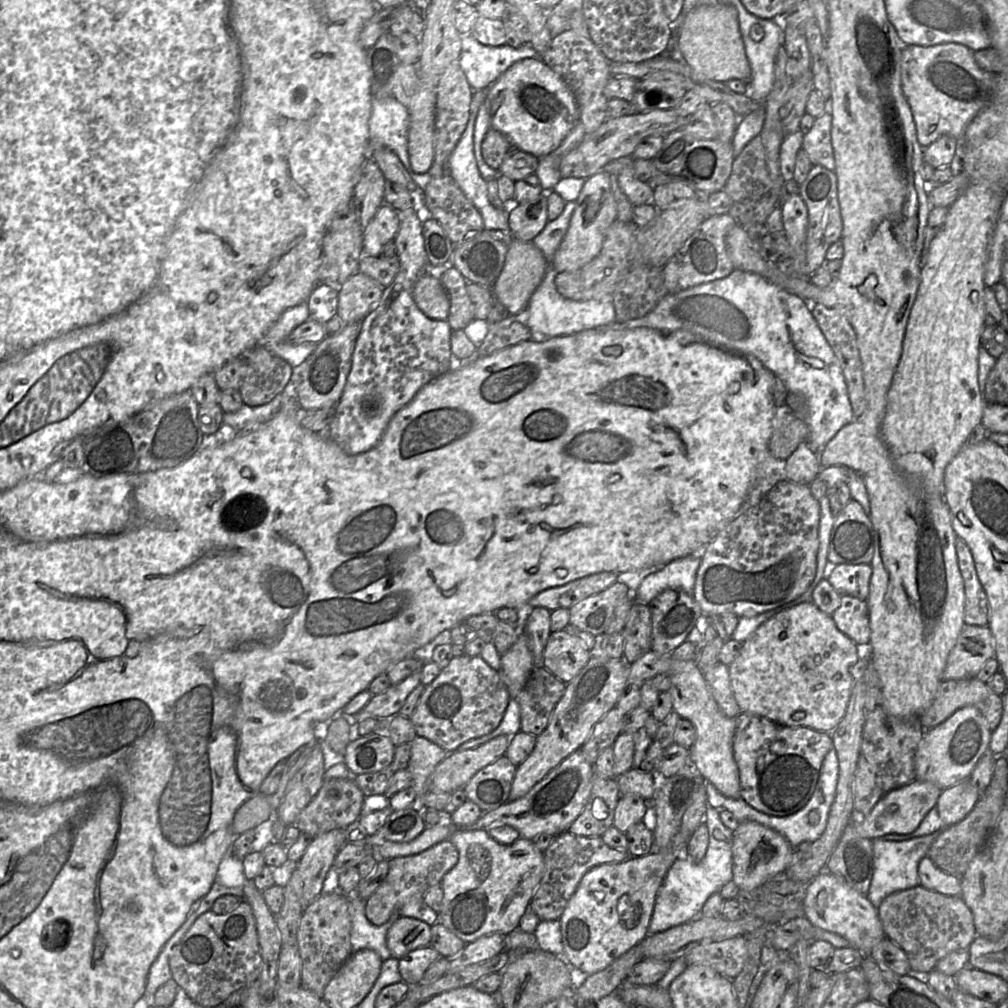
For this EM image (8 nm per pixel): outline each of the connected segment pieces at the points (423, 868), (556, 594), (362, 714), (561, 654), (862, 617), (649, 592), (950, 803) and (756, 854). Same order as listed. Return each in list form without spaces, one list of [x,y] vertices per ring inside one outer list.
[[[448,839],[421,853],[388,860],[389,871],[386,878],[366,900],[367,919],[373,925],[382,925],[394,911],[401,909],[409,900],[423,899],[426,891],[440,884],[444,875],[457,864],[458,859],[458,850]]]
[[[600,572],[543,590],[527,603],[527,609],[544,607],[551,612],[559,608],[569,609],[581,600],[595,595],[615,582],[619,573]]]
[[[416,671],[403,681],[391,685],[384,693],[371,697],[367,705],[356,715],[357,723],[368,718],[393,717],[399,714],[406,698],[421,682],[421,671]]]
[[[566,630],[552,631],[543,653],[542,667],[565,684],[585,667],[591,652],[583,642]]]
[[[842,595],[839,608],[831,616],[841,632],[869,653],[871,629],[866,601]]]
[[[692,554],[659,566],[642,580],[631,596],[635,602],[647,605],[666,589],[680,589],[693,595],[700,564],[698,554]]]
[[[969,779],[942,790],[936,809],[943,825],[949,827],[964,820],[980,797],[978,789]]]
[[[755,821],[741,823],[734,831],[732,842],[733,878],[740,891],[761,888],[770,878],[785,873],[795,849],[777,831]]]

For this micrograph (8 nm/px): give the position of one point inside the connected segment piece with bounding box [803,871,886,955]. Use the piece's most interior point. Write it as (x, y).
(829, 904)

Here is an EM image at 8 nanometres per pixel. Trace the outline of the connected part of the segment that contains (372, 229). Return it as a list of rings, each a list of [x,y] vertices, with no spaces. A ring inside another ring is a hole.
[[[383,202],[373,218],[363,229],[363,252],[370,256],[380,256],[383,246],[397,233],[399,214],[393,207]]]

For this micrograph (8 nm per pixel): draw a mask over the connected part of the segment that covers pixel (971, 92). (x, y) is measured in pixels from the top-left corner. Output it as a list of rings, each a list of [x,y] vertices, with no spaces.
[[[944,43],[935,46],[906,46],[901,59],[901,86],[913,115],[919,144],[925,149],[945,134],[960,142],[970,121],[993,100],[995,76],[981,69],[974,59],[974,52],[964,45]]]

